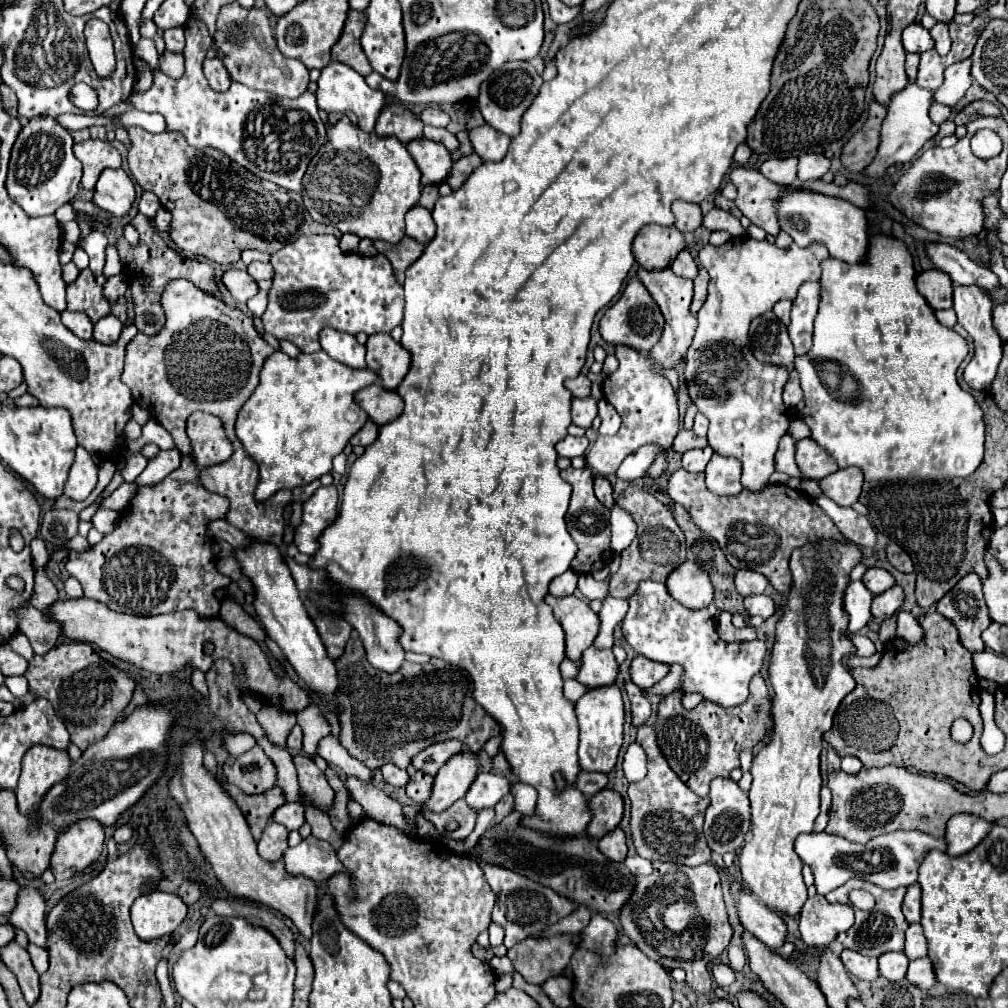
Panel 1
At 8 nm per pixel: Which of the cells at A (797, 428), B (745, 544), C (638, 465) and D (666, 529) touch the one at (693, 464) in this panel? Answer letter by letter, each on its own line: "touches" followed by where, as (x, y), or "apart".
A: apart
B: touches (691, 471)
C: apart
D: apart

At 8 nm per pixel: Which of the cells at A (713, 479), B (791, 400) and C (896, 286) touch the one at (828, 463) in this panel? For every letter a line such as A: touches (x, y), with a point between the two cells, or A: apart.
A: apart
B: apart
C: touches (825, 450)

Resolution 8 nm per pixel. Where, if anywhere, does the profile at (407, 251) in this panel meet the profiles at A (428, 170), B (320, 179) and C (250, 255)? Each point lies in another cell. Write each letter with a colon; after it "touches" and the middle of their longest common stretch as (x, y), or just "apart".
A: apart
B: touches (400, 240)
C: apart

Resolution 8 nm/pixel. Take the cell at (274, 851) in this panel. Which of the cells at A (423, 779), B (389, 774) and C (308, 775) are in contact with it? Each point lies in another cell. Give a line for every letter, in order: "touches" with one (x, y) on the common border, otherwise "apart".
A: apart
B: apart
C: apart

